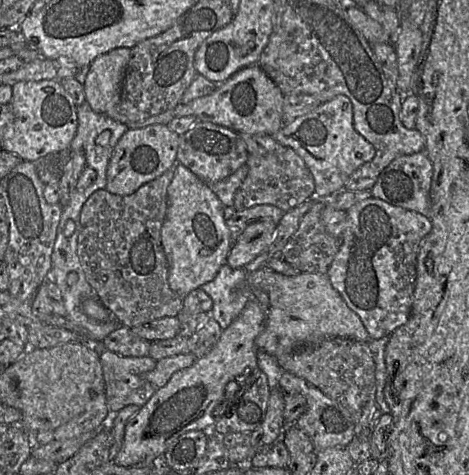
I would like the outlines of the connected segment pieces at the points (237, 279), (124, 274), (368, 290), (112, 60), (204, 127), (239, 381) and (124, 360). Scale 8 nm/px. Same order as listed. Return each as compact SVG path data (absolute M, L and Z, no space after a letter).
M223 265L216 277L200 288L213 301L210 317L224 330L240 314L250 300L252 291L247 283L247 272L244 269Z
M172 166L131 195L121 196L105 189L96 190L81 209L80 230L76 239L76 254L81 270L96 297L121 326L132 328L163 317L176 317L182 311L183 298L174 293L168 283L168 261L161 243L161 227L168 208L167 192L174 170Z
M377 198L359 201L346 212L347 225L342 235L342 244L327 276L349 308L360 317L370 339L380 339L389 336L409 319L416 283L417 257L422 239L430 232L432 222L429 217Z
M117 48L91 63L83 86L86 102L94 112L105 114L117 105L130 57L129 48Z
M197 122L187 132L180 135L177 163L188 168L208 185L233 174L245 165L248 157L246 144L238 133L211 122Z
M259 368L229 382L222 401L213 410L215 421L209 431L215 434L227 434L252 432L257 429L265 418L271 392L272 389L269 387L267 376Z
M109 350L100 351L99 355L109 410L116 413L127 405L146 404L157 388L144 375L155 368L157 360L150 356L123 356Z

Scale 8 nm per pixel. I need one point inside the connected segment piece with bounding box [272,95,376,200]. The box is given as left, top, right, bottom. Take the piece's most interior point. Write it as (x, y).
(325, 138)

